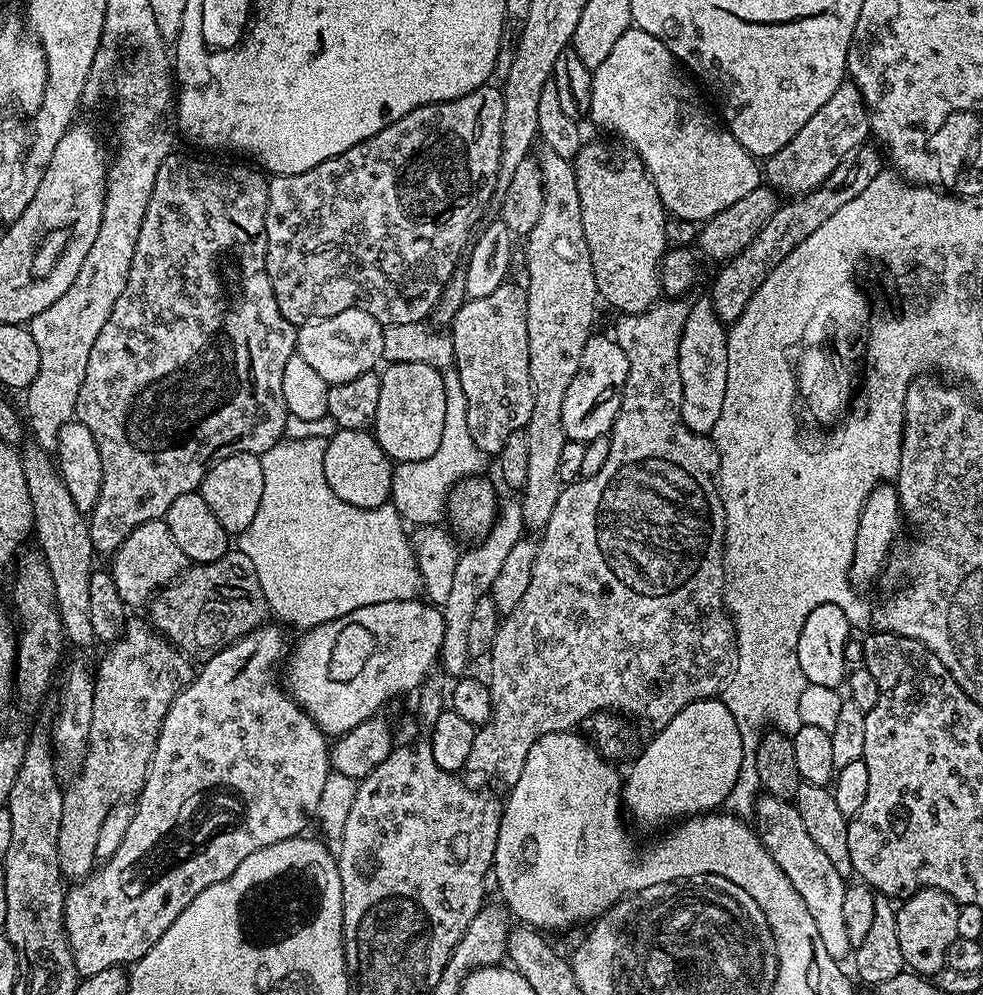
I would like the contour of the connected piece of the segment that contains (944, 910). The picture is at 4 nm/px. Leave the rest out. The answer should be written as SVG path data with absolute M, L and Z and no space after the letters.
M921 888L897 907L898 946L905 965L911 971L932 978L946 967L946 950L950 950L950 942L958 936L959 913L960 905L950 898L950 894L933 888Z

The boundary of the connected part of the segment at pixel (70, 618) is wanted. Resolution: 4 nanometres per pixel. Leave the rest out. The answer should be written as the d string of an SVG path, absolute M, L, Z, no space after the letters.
M29 446L20 452L20 461L30 494L34 540L40 543L38 551L50 570L50 578L54 578L54 594L64 635L71 647L73 644L76 648L88 648L97 643L94 626L90 623L90 574L94 570L94 553L88 521L85 513L74 506L66 482L62 482L53 457L45 449Z

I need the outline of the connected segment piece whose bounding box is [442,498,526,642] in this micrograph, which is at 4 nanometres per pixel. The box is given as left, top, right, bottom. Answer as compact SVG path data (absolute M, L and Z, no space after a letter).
M513 498L509 504L501 503L499 505L492 529L477 543L480 545L473 552L461 551L457 555L454 566L454 586L442 605L445 637L452 638L456 632L456 640L464 641L467 631L470 630L470 621L474 619L474 609L478 598L491 593L494 578L498 578L498 570L502 570L502 562L506 562L510 550L514 550L514 546L522 539L525 532L522 506L519 499Z

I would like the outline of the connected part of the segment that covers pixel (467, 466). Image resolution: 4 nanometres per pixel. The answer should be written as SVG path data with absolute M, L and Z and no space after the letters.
M455 367L443 369L446 386L446 426L442 426L442 442L438 450L422 462L406 462L393 467L392 492L390 503L408 526L440 524L446 516L448 493L459 480L483 473L486 454L474 446L470 438L470 422L466 393L462 391L462 378L458 378Z

